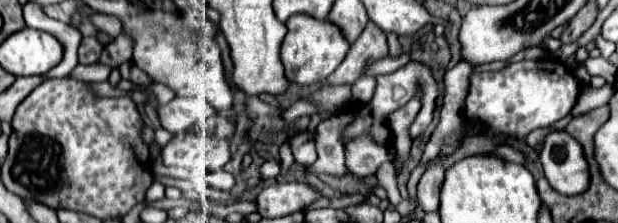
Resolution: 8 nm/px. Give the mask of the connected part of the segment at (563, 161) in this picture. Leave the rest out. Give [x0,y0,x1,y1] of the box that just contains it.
[541,131,589,195]

